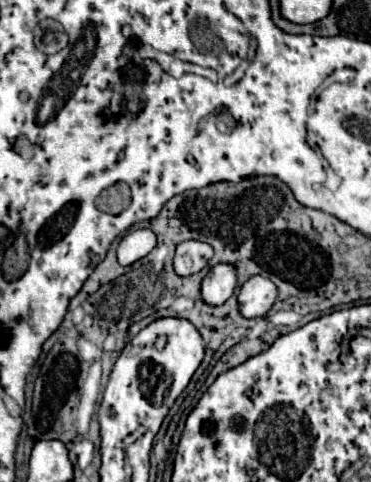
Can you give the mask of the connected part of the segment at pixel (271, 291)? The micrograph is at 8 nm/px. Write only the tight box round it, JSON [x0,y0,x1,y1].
[237,276,277,318]

